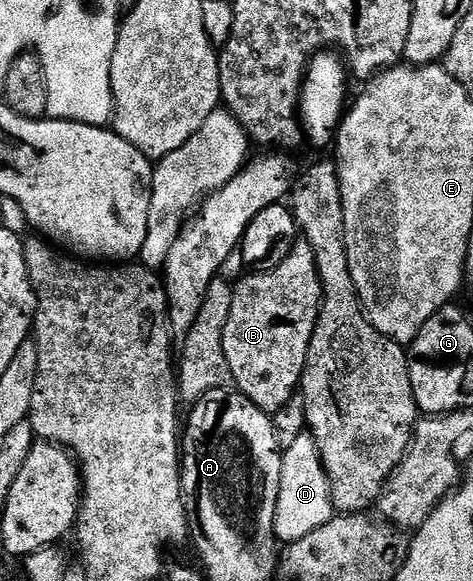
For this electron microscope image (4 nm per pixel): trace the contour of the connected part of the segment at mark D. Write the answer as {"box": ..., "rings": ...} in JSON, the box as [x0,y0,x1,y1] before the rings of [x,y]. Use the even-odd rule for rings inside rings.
{"box":[274,434,336,545],"rings":[[[304,434],[282,452],[280,494],[276,502],[274,533],[283,545],[291,544],[304,538],[304,534],[312,534],[312,530],[320,530],[320,526],[334,519],[335,515],[336,509],[330,497],[330,483],[322,468],[318,447],[312,437]]]}

